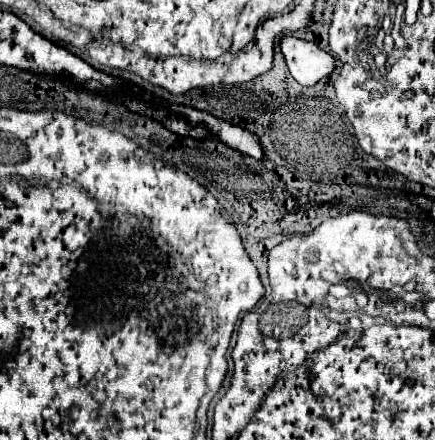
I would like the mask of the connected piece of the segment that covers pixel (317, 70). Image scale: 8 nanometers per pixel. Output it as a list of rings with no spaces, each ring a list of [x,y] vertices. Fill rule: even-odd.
[[[283,37],[281,51],[293,79],[305,87],[313,87],[323,77],[331,75],[335,69],[335,59],[311,41]]]

